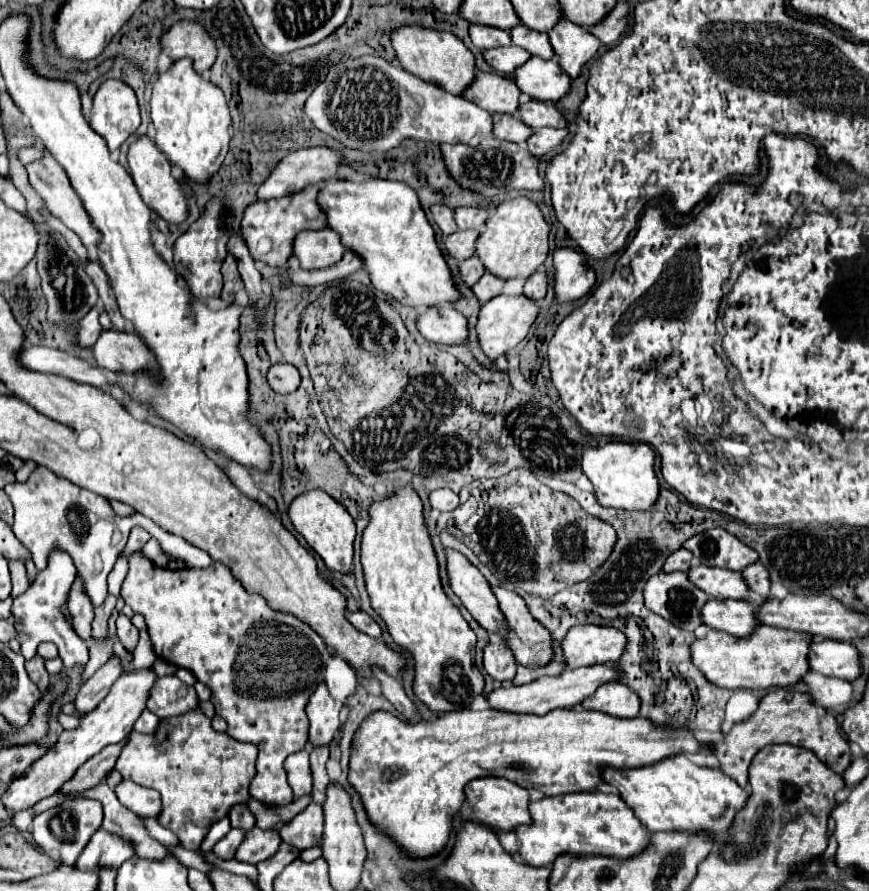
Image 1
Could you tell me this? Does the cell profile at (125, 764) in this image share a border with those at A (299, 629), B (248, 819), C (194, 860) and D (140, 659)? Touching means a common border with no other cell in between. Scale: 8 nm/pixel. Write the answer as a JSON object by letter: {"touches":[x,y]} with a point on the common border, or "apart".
{"A":{"touches":[255,761]},"B":{"touches":[234,804]},"C":{"touches":[188,848]},"D":"apart"}

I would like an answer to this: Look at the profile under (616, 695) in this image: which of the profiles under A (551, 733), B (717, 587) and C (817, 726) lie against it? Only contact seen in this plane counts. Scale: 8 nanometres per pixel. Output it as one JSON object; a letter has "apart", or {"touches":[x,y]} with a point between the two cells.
{"A":{"touches":[608,714]},"B":"apart","C":"apart"}

